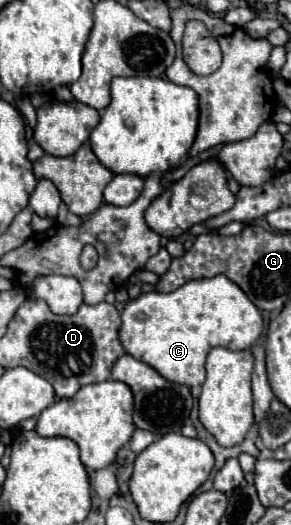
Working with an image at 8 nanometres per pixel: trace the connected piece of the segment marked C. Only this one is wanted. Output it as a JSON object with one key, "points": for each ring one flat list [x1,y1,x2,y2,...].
{"points":[[216,275,212,279,192,279,172,293,148,291,126,303,120,341,132,357,154,367,164,379,194,387,204,383,204,361,212,347,250,349,262,329,264,319,248,295,226,275]]}

